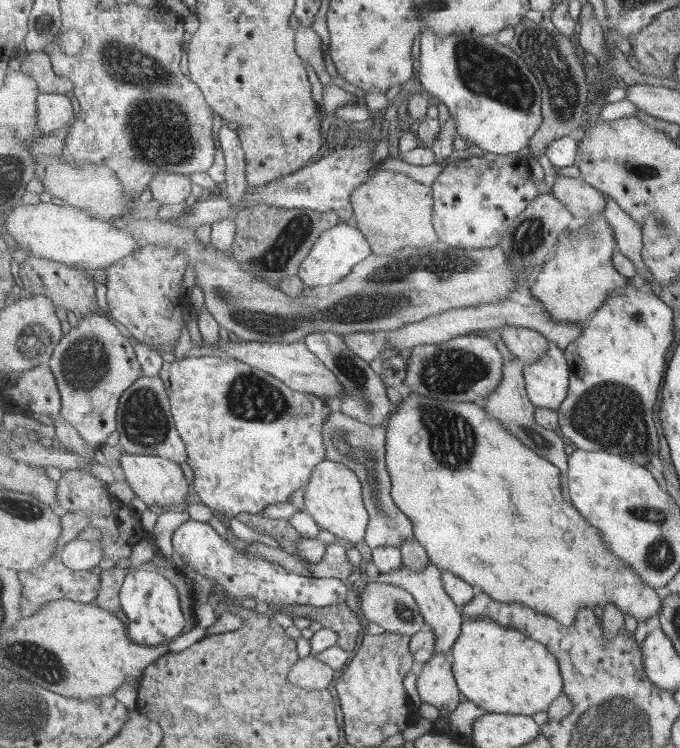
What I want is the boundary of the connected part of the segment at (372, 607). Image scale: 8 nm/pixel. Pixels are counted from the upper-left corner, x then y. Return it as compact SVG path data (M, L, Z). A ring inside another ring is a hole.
M386 582L368 583L359 606L367 621L385 630L413 636L427 628L420 606L411 591Z

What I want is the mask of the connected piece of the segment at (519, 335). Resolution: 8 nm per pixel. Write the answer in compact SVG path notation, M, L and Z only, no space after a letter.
M521 325L497 328L508 350L524 364L535 363L549 349L551 341L541 332Z

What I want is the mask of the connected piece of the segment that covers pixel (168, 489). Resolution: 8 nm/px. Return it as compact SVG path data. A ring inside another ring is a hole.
M124 451L121 455L120 466L124 472L125 481L136 496L142 500L145 507L153 510L168 510L181 509L187 504L191 483L185 478L177 462L157 455L129 454Z

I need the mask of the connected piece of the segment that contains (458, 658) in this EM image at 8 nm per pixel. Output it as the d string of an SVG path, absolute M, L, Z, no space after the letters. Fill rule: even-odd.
M465 619L464 623L462 624L462 633L460 634L458 641L455 642L451 653L454 658L454 675L456 681L458 682L460 692L462 692L469 701L473 701L475 704L478 704L481 708L485 708L485 710L489 711L490 713L520 714L531 717L533 716L533 714L537 714L537 712L548 712L549 705L551 705L551 703L555 703L555 701L557 701L557 698L561 697L561 695L564 694L563 687L565 687L565 684L563 684L560 664L558 662L557 656L555 656L555 653L551 652L549 650L549 647L545 645L545 643L542 643L537 639L531 638L522 631L515 628L501 626L499 622L495 622L490 619Z

